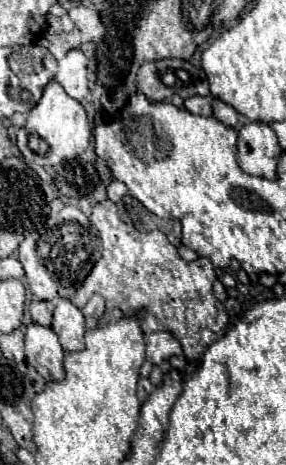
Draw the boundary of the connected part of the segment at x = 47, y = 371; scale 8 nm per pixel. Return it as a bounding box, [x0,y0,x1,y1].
[26,324,64,380]

